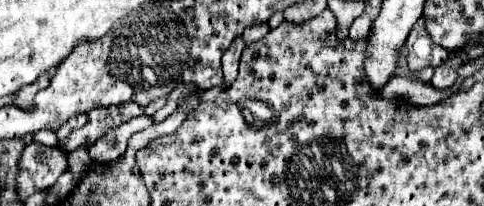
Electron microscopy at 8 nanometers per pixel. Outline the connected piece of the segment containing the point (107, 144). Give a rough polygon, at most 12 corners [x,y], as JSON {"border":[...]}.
{"border":[[138,116],[110,128],[90,146],[96,162],[118,160],[128,138],[154,124]]}

